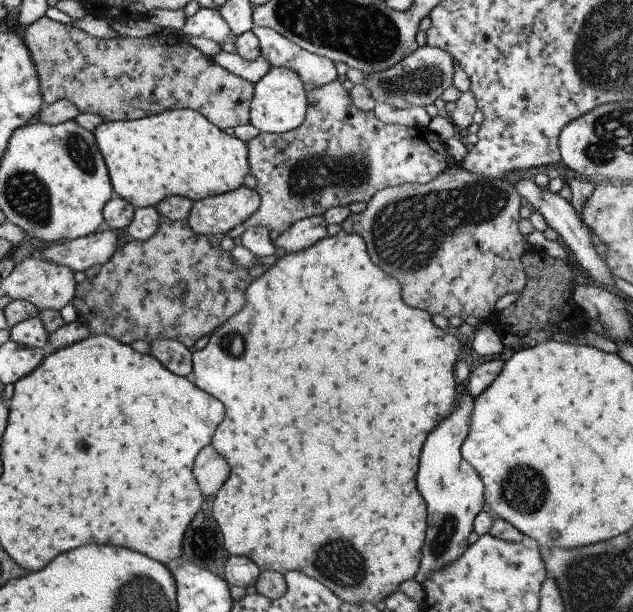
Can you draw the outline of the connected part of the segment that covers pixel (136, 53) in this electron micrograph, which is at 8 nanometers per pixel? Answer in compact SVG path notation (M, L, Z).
M44 16L35 20L32 24L24 27L24 30L19 32L30 58L32 59L36 76L38 79L39 91L44 105L52 104L58 99L66 99L72 105L76 106L80 113L97 114L106 121L125 121L128 119L139 119L145 116L157 115L165 110L170 109L192 109L199 112L211 122L214 126L224 130L228 127L235 127L249 122L249 104L251 103L253 84L244 79L226 71L225 69L212 62L212 58L200 53L200 51L188 45L186 39L179 32L171 30L159 30L157 33L147 37L117 37L113 39L98 39L89 36L86 32L70 25L62 24Z

